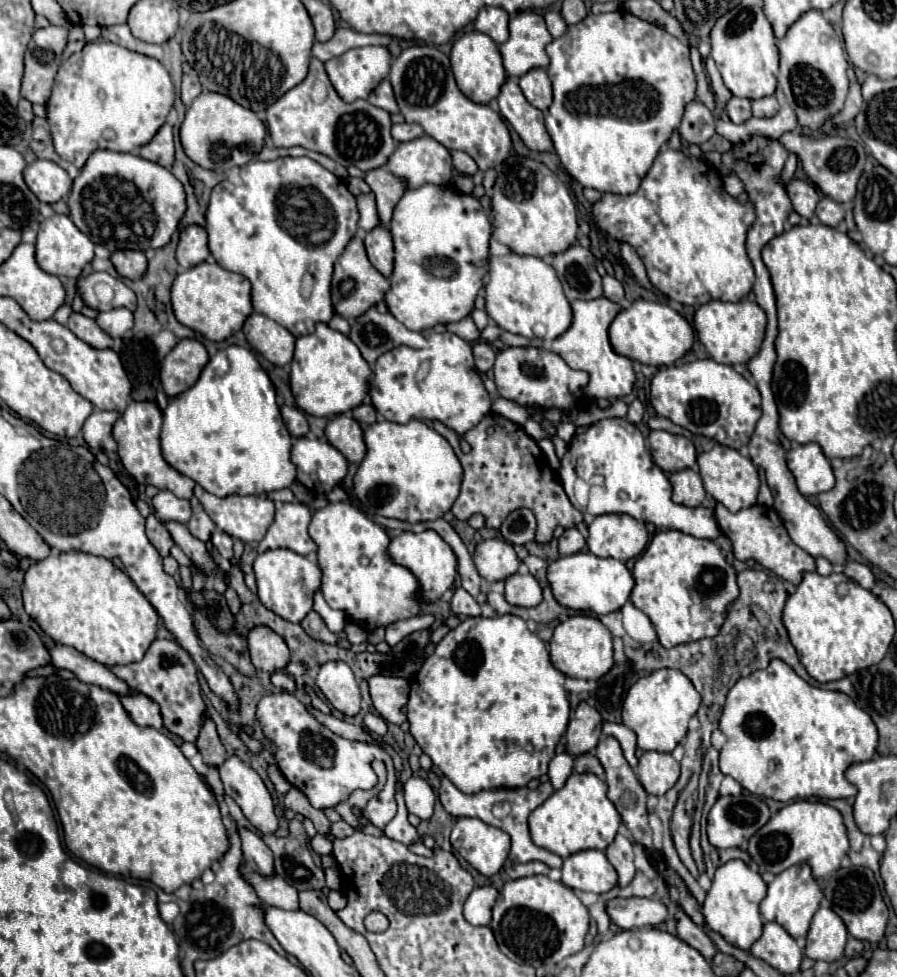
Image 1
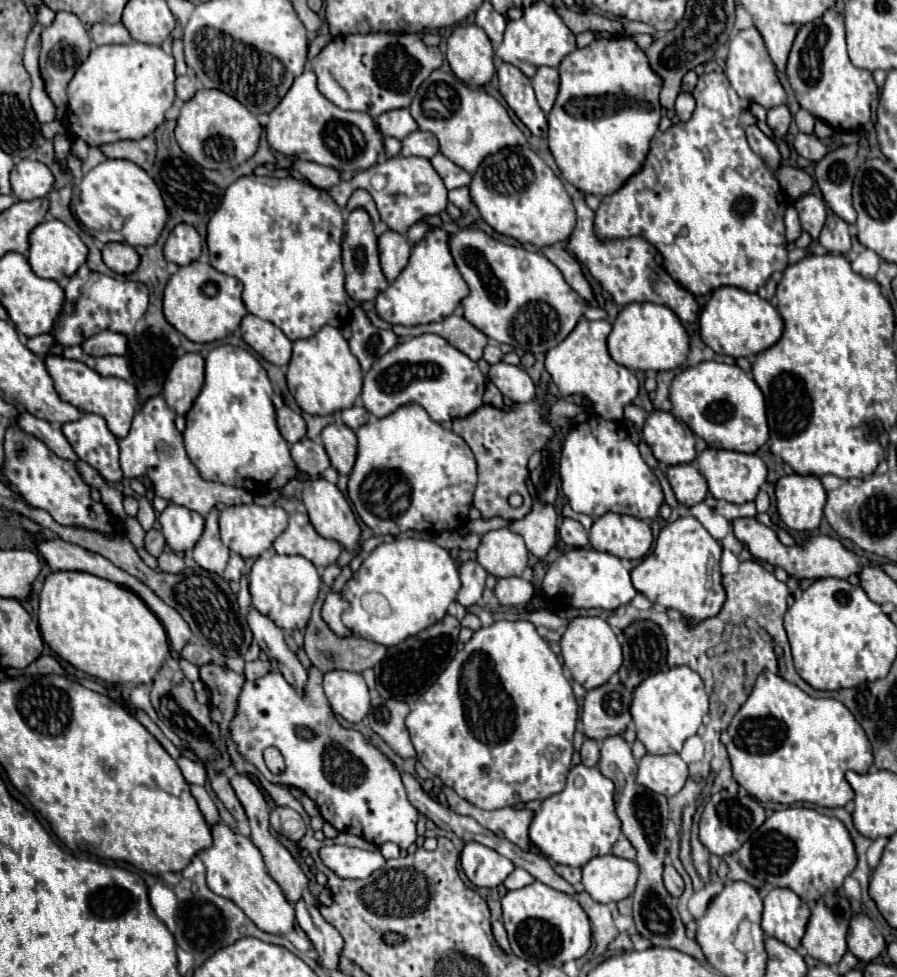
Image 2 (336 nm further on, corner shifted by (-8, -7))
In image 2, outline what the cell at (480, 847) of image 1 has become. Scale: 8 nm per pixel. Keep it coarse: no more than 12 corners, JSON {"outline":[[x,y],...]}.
{"outline":[[474,841],[460,865],[476,887],[498,887],[510,859]]}

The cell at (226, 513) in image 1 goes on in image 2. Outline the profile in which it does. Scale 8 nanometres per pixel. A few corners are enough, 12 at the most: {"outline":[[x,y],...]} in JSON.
{"outline":[[234,505],[220,513],[230,551],[260,557],[286,529],[278,505]]}

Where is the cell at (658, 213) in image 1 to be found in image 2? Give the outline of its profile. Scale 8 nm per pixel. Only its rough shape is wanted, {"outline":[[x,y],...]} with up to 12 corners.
{"outline":[[704,73],[688,121],[596,209],[694,295],[756,293],[790,201],[750,102]]}

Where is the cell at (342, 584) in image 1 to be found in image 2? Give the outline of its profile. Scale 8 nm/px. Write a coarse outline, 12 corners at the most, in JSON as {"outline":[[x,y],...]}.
{"outline":[[308,479],[300,499],[316,533],[358,551],[360,527],[334,483]]}

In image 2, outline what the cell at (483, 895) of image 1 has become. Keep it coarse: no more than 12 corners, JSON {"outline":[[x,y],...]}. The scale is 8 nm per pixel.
{"outline":[[500,921],[492,923],[494,939],[500,949],[512,953],[506,929]]}

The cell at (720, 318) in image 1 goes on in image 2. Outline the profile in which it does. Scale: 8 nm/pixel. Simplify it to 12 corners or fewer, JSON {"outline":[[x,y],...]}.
{"outline":[[718,287],[700,337],[718,355],[750,357],[782,337],[766,299]]}

